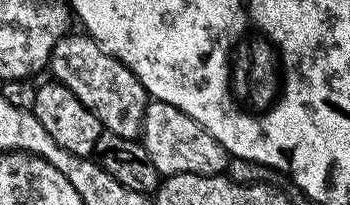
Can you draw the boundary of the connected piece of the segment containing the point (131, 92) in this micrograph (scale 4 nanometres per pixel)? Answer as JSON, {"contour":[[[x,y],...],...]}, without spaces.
{"contour":[[[74,35],[63,36],[61,42],[54,47],[54,53],[51,54],[48,65],[48,72],[54,75],[51,77],[57,83],[68,86],[68,90],[72,90],[72,94],[76,94],[76,98],[80,98],[80,102],[84,102],[84,106],[88,106],[96,114],[96,118],[105,131],[120,134],[120,138],[139,139],[148,103],[148,97],[140,78],[136,78],[136,74],[132,74],[132,70],[128,70],[128,66],[121,64],[115,56],[105,52],[91,36]]]}

